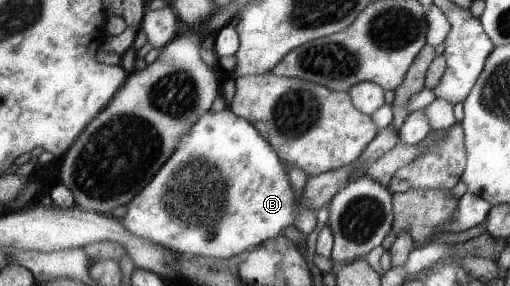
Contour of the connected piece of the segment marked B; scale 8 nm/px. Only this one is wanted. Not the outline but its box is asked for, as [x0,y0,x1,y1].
[121,107,317,260]

